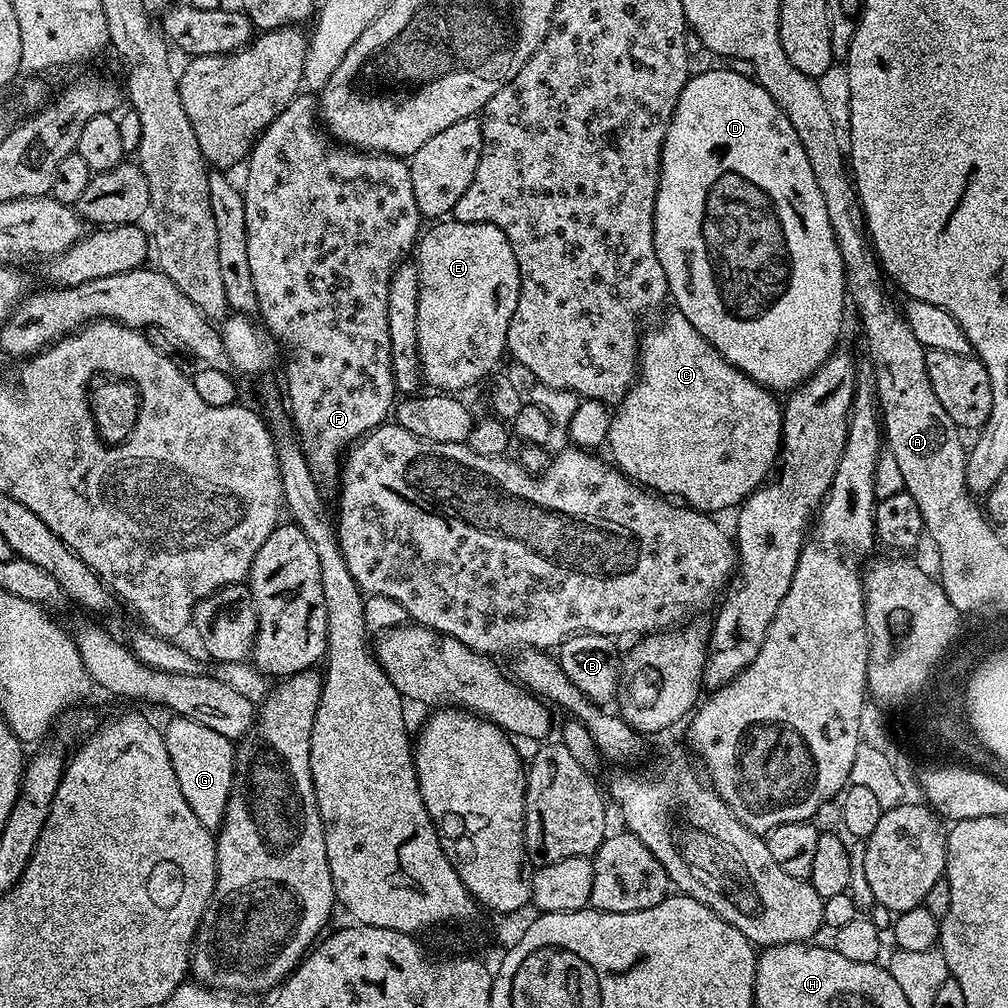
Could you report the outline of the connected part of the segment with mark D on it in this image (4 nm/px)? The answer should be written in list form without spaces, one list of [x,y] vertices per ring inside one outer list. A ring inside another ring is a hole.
[[[708,68],[705,72],[698,73],[697,76],[696,73],[689,75],[686,86],[676,103],[674,114],[670,118],[670,126],[666,130],[664,145],[660,151],[660,189],[656,191],[656,209],[654,210],[654,250],[658,254],[658,262],[662,262],[662,270],[666,274],[671,303],[676,303],[673,304],[675,311],[684,315],[692,323],[694,330],[698,330],[698,334],[702,334],[702,338],[706,338],[706,342],[710,342],[714,346],[714,350],[718,350],[718,354],[722,354],[722,358],[726,358],[726,362],[730,362],[737,370],[744,372],[751,380],[761,384],[763,388],[776,394],[787,394],[793,388],[799,388],[804,381],[810,379],[822,366],[822,362],[826,362],[826,358],[837,351],[836,339],[839,338],[840,327],[844,324],[844,304],[846,308],[844,263],[842,262],[842,254],[838,250],[838,242],[834,238],[834,230],[830,226],[830,214],[826,214],[826,202],[822,198],[822,190],[818,190],[814,170],[810,170],[810,161],[806,159],[806,150],[802,150],[802,142],[798,142],[798,134],[794,134],[794,126],[790,126],[790,118],[786,118],[786,114],[782,114],[778,102],[774,102],[774,98],[770,98],[770,94],[766,94],[760,81],[751,75],[748,76],[743,76],[742,73],[735,72],[732,68]]]

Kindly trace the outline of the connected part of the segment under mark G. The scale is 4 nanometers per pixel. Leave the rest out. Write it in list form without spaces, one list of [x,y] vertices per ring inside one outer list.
[[[181,716],[163,725],[162,731],[178,786],[182,786],[182,798],[186,798],[190,810],[194,810],[202,826],[219,829],[220,823],[224,821],[226,802],[232,789],[233,741],[222,738],[222,734],[214,734],[214,730],[201,726],[199,722],[190,722],[190,718]]]

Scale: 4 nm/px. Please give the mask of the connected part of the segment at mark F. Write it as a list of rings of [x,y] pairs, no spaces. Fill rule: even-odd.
[[[298,94],[268,123],[267,128],[256,138],[251,152],[246,157],[248,177],[242,183],[244,205],[246,206],[246,258],[250,258],[250,278],[254,278],[256,312],[264,322],[273,340],[279,342],[288,351],[288,400],[286,408],[290,413],[294,431],[304,449],[306,462],[313,472],[315,480],[326,486],[339,477],[342,457],[346,449],[355,444],[361,436],[373,432],[389,419],[398,393],[392,373],[392,355],[390,354],[390,326],[386,322],[386,306],[390,294],[392,273],[400,267],[408,250],[417,243],[421,235],[422,217],[418,202],[414,202],[414,186],[410,186],[408,160],[399,156],[388,156],[384,152],[365,152],[359,148],[349,148],[339,142],[333,142],[327,131],[321,130],[318,119],[318,100],[315,95]]]

